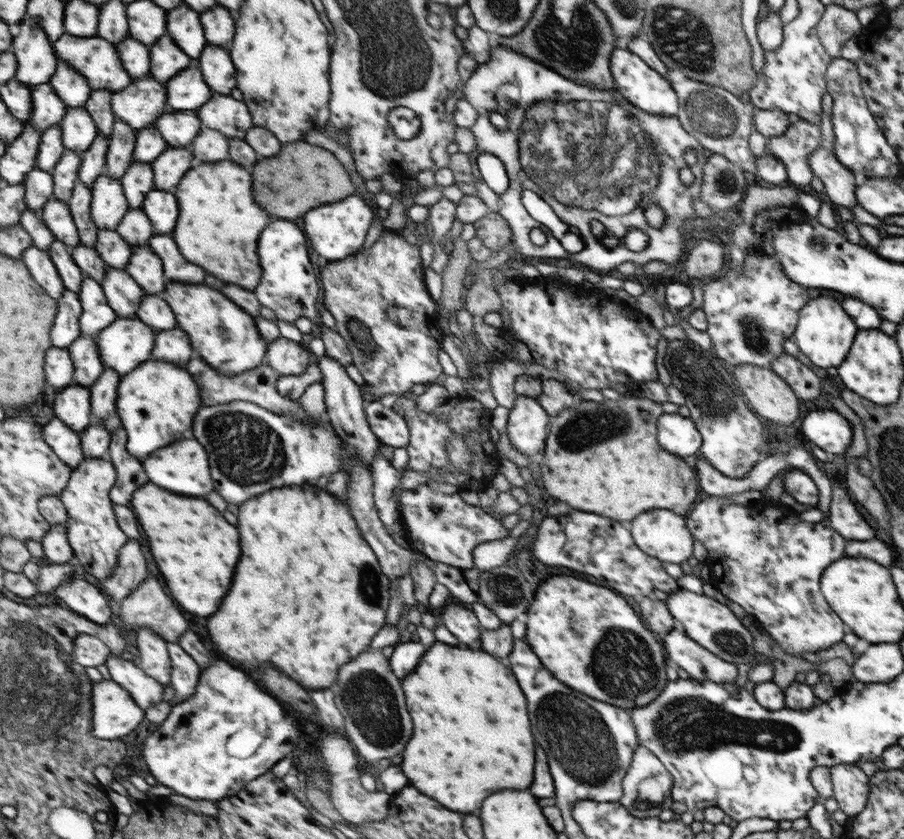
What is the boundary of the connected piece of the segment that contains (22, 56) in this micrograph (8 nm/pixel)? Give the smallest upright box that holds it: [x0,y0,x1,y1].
[12,16,59,89]

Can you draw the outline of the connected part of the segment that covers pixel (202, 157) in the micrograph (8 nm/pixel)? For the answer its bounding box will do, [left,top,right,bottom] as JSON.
[191,127,231,163]

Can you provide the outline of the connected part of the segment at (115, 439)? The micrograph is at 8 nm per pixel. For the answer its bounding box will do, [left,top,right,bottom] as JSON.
[109,426,149,506]

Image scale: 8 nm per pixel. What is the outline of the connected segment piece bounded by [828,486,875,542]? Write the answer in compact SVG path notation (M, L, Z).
M833 486L828 506L829 526L846 542L871 540L873 528L859 516L853 502L841 488Z

